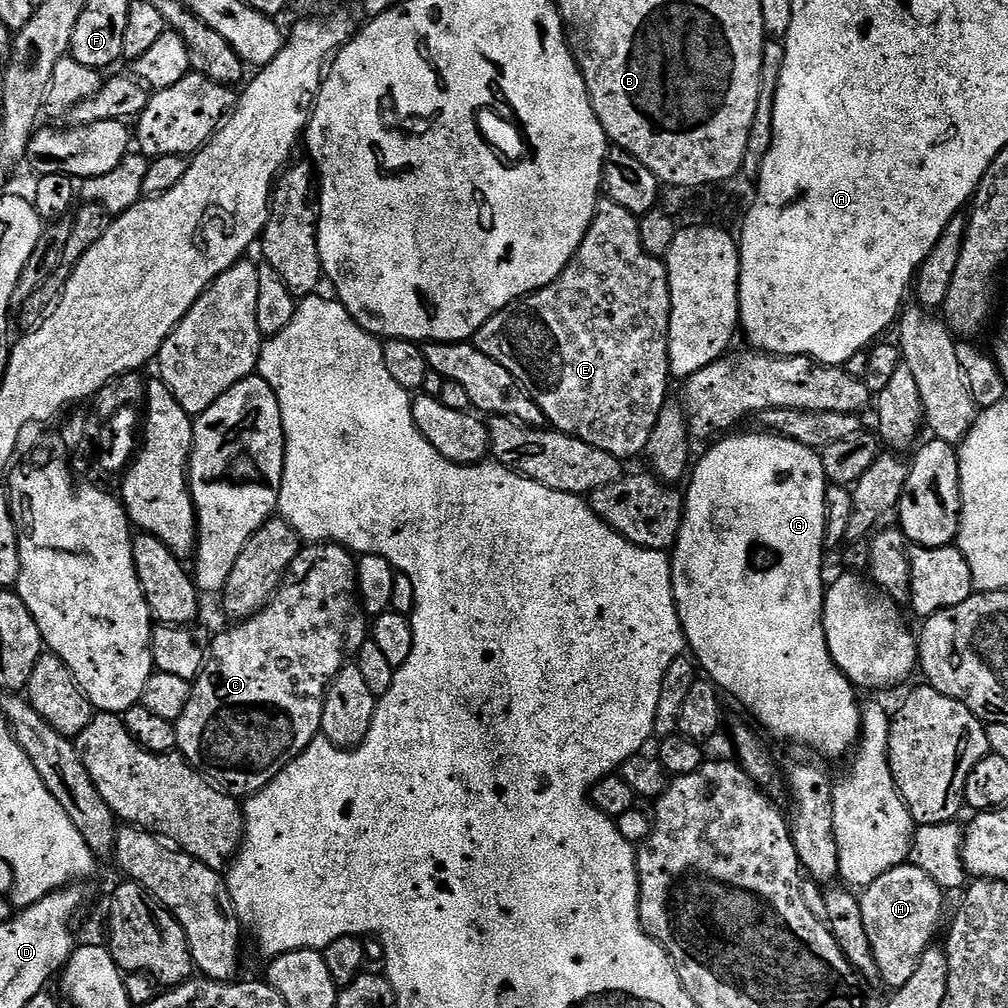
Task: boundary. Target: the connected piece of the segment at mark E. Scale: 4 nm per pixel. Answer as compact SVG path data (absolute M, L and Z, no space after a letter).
M607 198L601 199L596 206L596 216L586 230L586 238L578 246L574 258L562 270L562 274L554 282L544 288L524 296L521 300L513 300L498 314L494 314L476 331L474 343L486 358L494 358L498 366L506 366L510 374L534 398L536 405L542 410L545 421L555 431L564 432L567 436L576 436L582 442L594 446L598 450L606 450L606 454L614 454L621 462L628 462L631 456L640 456L645 446L650 442L650 434L654 430L654 422L658 422L658 414L662 414L662 406L669 399L668 382L670 375L668 369L668 331L670 330L671 294L670 282L667 278L665 261L658 256L646 254L642 250L642 238L638 234L640 225L638 217L630 210L618 206L618 202Z

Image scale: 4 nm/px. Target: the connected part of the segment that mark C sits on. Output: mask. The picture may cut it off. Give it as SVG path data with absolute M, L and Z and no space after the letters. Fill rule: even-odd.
M308 544L301 547L294 562L284 573L280 589L272 596L271 602L248 620L241 620L235 626L228 626L232 628L226 629L225 632L211 637L208 658L204 662L204 671L191 681L190 702L186 702L186 710L182 710L182 718L178 718L174 723L179 755L183 756L192 767L203 772L220 791L237 798L247 798L262 791L289 762L298 758L298 754L302 754L302 750L306 750L306 746L310 746L312 740L321 735L320 723L322 722L324 698L328 694L328 687L332 684L332 679L350 663L357 650L370 636L370 620L356 591L356 562L357 557L347 548L343 548L341 544Z

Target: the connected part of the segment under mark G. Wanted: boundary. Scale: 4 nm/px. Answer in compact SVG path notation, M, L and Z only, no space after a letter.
M752 432L746 433L745 436L736 435L728 434L717 439L711 445L713 448L701 460L699 457L695 461L690 472L690 479L687 481L687 484L689 483L688 492L686 491L684 496L684 521L680 527L676 545L670 550L674 602L684 627L687 647L690 649L695 663L702 669L703 675L711 680L717 689L723 690L725 693L728 691L738 703L745 704L752 711L753 718L751 717L751 719L769 737L777 736L780 740L789 740L790 743L796 744L792 746L807 746L811 751L824 758L844 755L847 757L855 749L860 739L862 704L861 701L856 701L856 695L858 695L856 685L851 684L843 670L833 662L826 642L826 630L824 629L824 593L826 591L824 531L826 530L826 494L829 483L820 461L820 452L815 448L802 446L785 436L775 434L755 436Z

